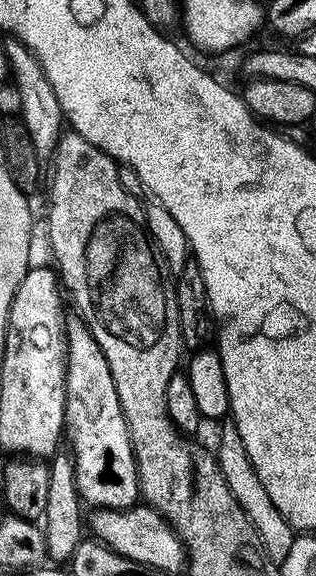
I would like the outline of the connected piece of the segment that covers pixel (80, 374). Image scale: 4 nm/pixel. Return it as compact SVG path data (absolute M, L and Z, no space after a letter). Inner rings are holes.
M78 319L68 320L67 331L67 406L65 437L71 440L75 464L76 491L95 509L129 509L140 500L139 472L129 439L129 427L113 387L113 375L97 339Z

